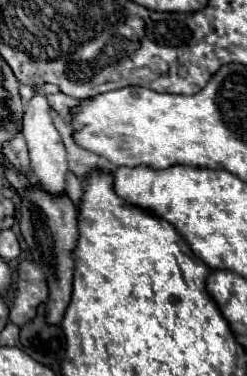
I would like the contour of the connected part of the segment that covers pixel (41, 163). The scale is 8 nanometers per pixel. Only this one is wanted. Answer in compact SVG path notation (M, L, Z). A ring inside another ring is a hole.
M36 90L34 98L30 100L26 114L24 114L24 126L22 126L22 134L28 142L28 150L30 150L30 162L32 162L32 170L38 178L38 184L42 186L44 192L52 194L54 198L60 198L66 194L66 174L68 174L68 164L66 164L66 148L62 144L62 138L58 134L58 130L52 124L50 112L48 112L48 102L46 98Z

